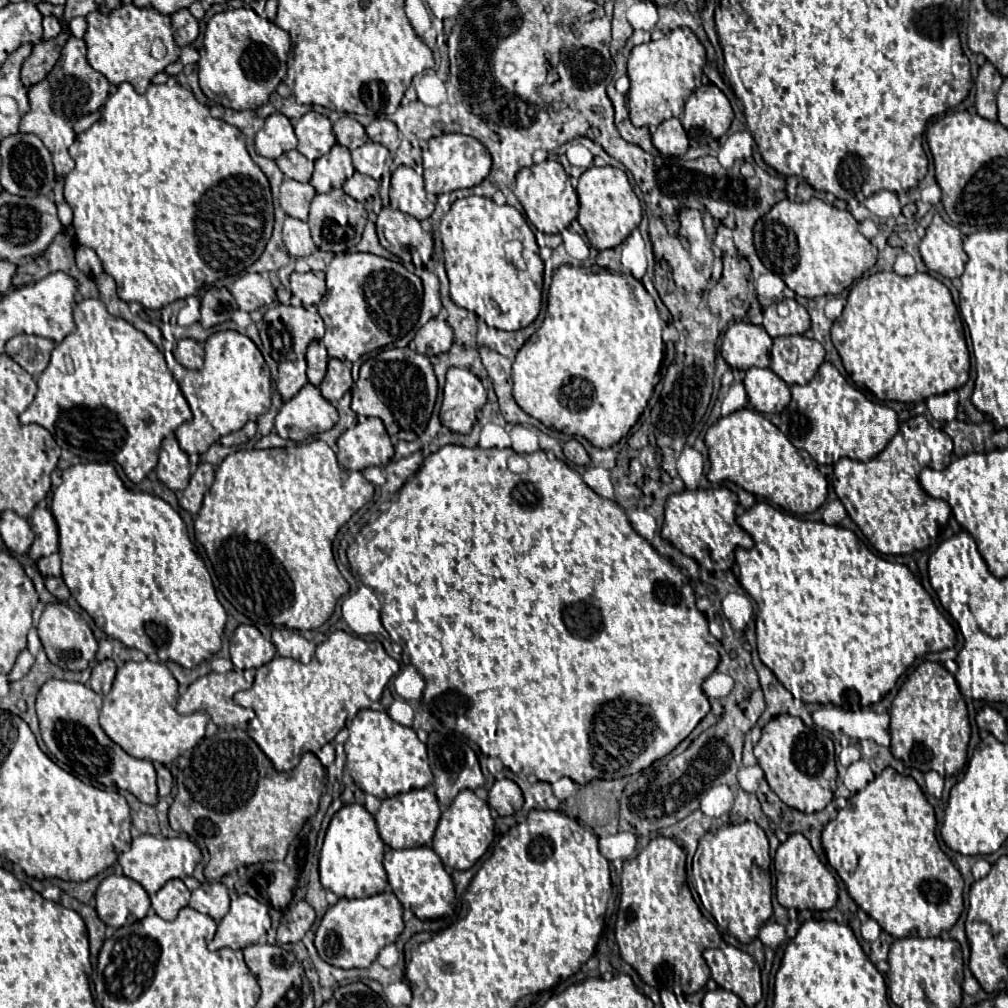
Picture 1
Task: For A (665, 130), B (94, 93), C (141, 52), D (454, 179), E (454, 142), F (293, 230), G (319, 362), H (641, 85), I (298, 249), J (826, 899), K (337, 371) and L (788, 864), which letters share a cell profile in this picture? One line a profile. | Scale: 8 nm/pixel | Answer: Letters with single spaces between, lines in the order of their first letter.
A
B
C
D E
F I
G
H
J L
K

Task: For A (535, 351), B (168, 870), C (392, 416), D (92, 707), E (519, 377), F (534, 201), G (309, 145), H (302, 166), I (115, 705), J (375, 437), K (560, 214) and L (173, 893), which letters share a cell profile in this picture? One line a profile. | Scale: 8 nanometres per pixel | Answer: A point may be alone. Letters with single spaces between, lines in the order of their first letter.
A E
B
C
D
F K
G
H
I
J
L

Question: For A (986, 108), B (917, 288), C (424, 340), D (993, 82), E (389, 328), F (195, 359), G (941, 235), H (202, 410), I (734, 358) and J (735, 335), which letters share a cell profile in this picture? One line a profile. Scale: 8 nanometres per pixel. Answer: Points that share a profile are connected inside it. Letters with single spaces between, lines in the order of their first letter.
A D
B
C
E
F
G
H
I J

